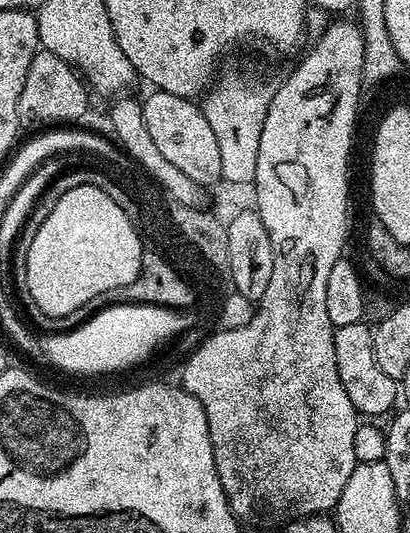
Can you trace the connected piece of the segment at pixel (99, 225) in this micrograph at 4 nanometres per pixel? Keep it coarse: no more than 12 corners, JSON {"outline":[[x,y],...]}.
{"outline":[[94,185],[42,221],[26,285],[64,319],[138,277],[143,245]]}

